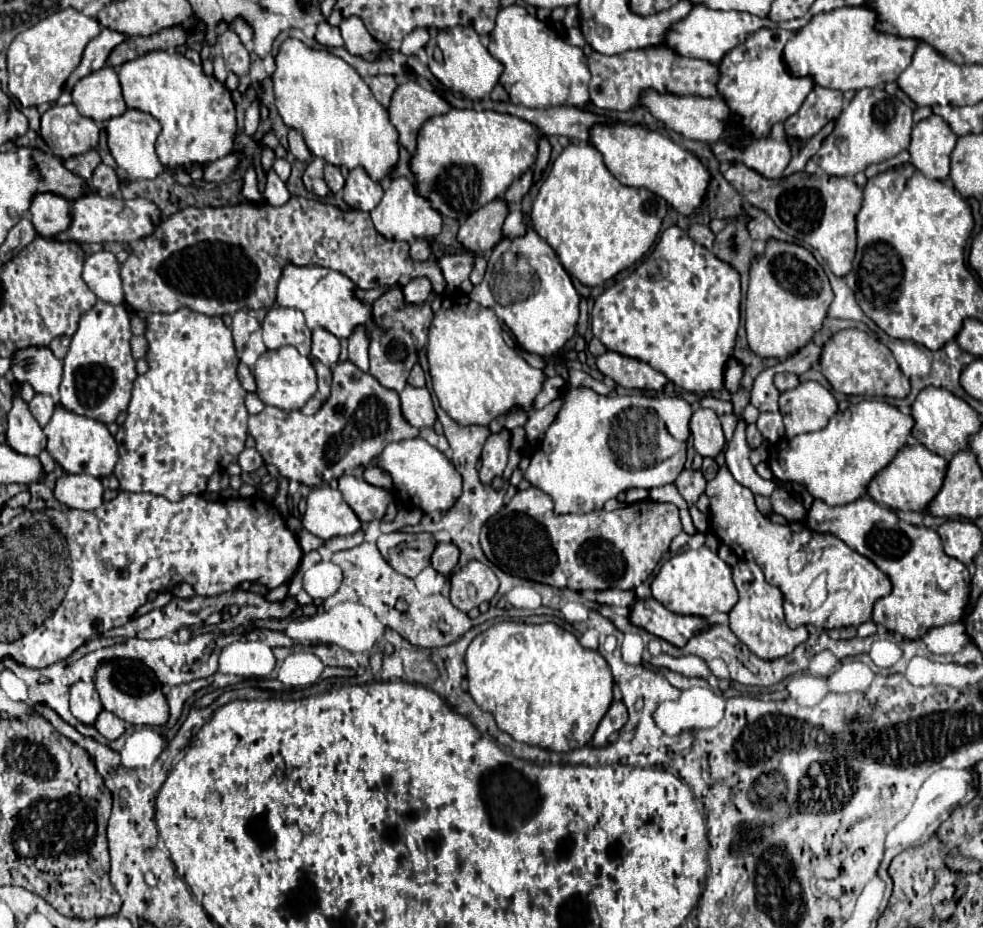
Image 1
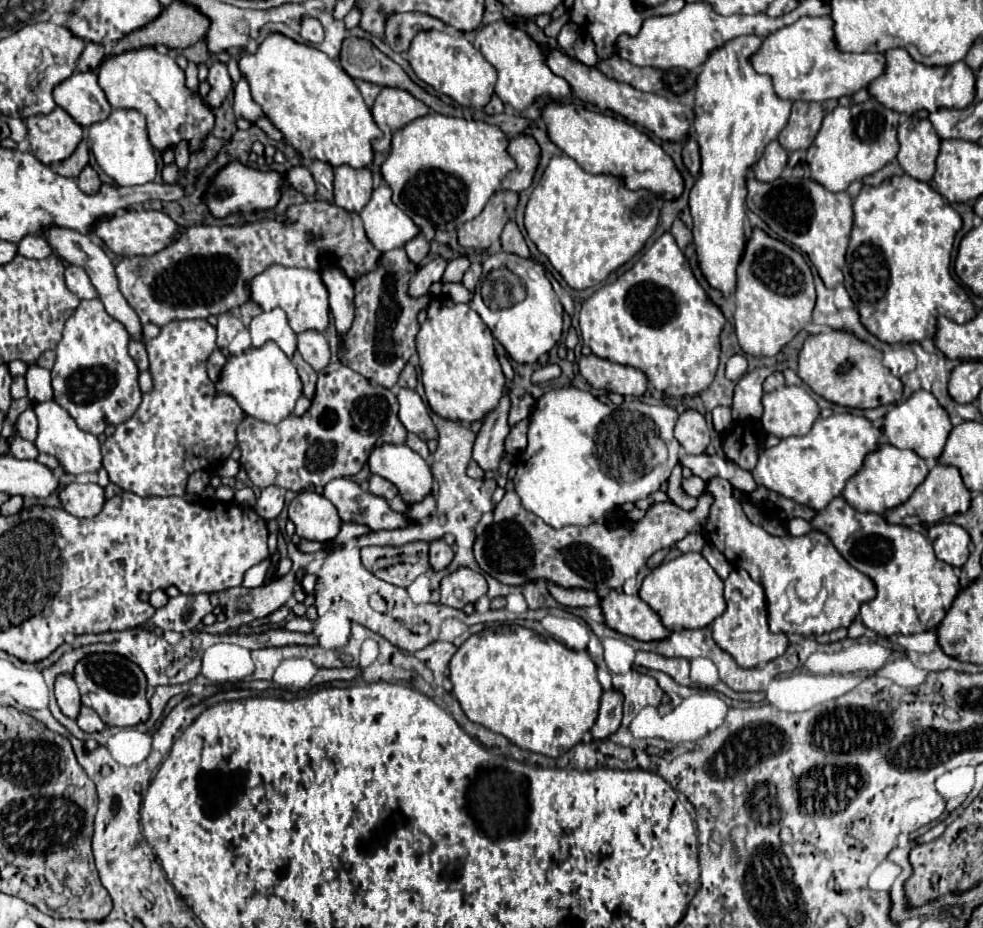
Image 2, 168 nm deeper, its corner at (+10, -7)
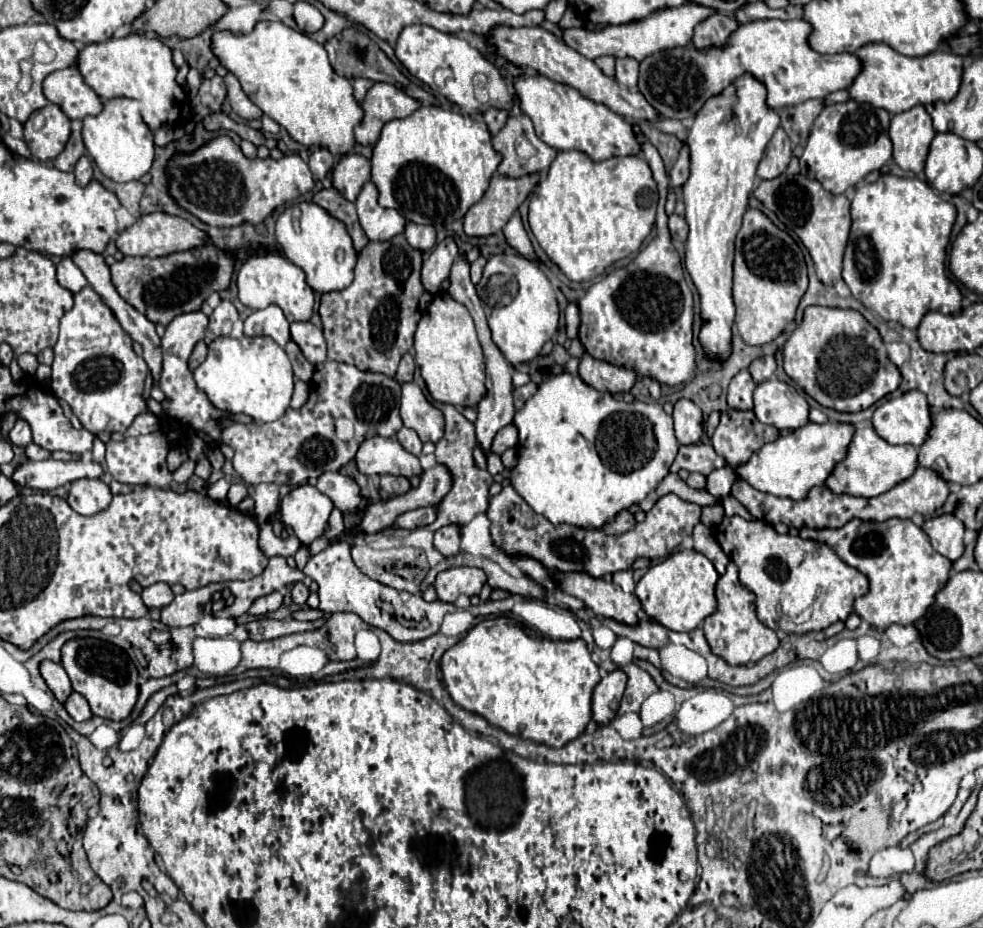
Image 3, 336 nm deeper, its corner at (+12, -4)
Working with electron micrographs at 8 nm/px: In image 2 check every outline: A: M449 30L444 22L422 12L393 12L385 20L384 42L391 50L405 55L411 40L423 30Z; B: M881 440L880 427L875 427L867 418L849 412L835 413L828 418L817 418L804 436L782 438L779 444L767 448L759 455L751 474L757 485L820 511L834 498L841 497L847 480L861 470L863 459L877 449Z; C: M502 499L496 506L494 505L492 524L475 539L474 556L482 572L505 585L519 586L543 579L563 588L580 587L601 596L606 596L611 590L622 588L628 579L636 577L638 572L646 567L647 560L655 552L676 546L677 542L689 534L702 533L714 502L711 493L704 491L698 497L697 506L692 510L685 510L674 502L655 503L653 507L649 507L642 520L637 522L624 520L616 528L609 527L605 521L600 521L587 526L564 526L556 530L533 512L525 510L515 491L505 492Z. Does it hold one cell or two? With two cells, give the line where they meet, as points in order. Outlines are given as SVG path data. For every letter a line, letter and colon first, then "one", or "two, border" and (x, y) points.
A: one
B: one
C: one

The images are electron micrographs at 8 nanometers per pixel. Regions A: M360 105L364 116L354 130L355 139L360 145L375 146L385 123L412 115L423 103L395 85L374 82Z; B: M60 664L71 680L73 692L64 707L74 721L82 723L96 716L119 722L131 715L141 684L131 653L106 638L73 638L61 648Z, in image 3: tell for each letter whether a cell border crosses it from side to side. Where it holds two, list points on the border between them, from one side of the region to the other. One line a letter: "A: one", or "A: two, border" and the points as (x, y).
A: one
B: two, border (73, 692), (78, 692), (84, 698), (94, 715)

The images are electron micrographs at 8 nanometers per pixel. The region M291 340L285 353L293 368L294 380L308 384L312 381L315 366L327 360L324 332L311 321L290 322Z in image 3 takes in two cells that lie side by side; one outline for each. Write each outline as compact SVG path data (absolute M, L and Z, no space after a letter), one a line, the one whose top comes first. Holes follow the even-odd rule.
M311 321L290 322L291 340L297 343L311 365L319 365L327 360L324 332Z
M289 340L284 350L293 368L294 380L303 381L305 384L310 383L315 372L315 366L307 361L301 348L297 346L297 343Z

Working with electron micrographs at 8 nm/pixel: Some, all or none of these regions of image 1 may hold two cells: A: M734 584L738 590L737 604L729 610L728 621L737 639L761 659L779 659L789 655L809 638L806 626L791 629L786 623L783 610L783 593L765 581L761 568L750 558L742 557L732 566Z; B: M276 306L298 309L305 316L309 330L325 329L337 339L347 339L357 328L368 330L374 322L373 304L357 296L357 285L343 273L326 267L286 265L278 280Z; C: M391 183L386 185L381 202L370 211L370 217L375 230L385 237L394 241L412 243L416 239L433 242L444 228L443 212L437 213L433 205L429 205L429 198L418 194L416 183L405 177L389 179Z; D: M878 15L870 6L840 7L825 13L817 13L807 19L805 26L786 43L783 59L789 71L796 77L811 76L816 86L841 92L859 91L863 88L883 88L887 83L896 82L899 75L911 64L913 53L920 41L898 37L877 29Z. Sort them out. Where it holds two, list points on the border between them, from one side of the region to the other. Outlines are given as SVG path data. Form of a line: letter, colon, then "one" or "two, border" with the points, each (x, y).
A: one
B: one
C: one
D: one

